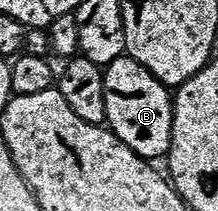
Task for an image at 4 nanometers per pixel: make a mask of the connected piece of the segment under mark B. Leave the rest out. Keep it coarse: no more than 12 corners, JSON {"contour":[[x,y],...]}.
{"contour":[[139,61],[104,68],[107,126],[146,161],[173,140],[170,88]]}

